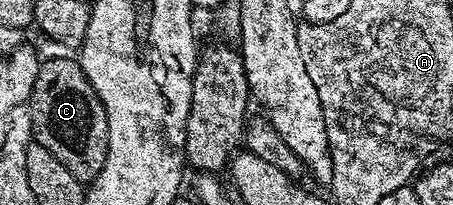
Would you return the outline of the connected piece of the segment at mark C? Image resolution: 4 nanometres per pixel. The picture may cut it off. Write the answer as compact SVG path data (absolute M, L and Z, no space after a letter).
M50 59L47 63L45 60L38 68L28 106L33 142L44 145L76 181L84 185L93 183L108 153L108 117L79 60Z

